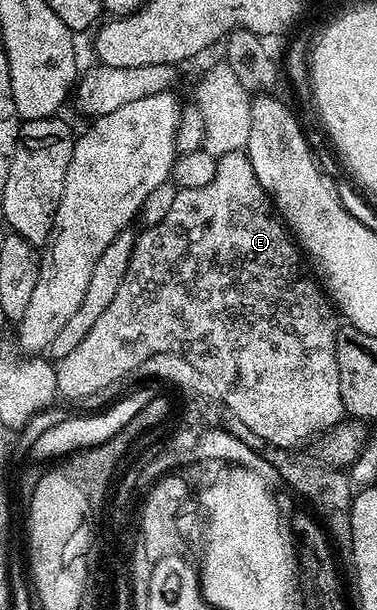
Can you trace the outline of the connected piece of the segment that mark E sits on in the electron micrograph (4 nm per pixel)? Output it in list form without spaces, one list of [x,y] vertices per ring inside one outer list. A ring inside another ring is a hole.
[[[246,152],[227,153],[218,158],[217,171],[212,182],[196,189],[179,189],[176,194],[167,209],[167,214],[156,225],[149,226],[144,233],[140,232],[136,236],[133,255],[125,271],[125,279],[121,279],[121,287],[116,297],[109,303],[108,309],[98,317],[97,324],[90,329],[89,335],[85,335],[85,339],[81,339],[75,350],[69,351],[69,355],[58,358],[55,365],[58,396],[72,397],[75,403],[82,402],[83,397],[95,391],[118,386],[117,383],[122,377],[127,377],[134,369],[141,368],[147,360],[150,362],[158,357],[159,349],[183,349],[183,353],[187,353],[187,357],[191,357],[191,361],[195,361],[199,369],[207,369],[207,373],[215,377],[215,389],[219,389],[219,393],[227,397],[226,406],[235,409],[241,423],[245,423],[245,427],[249,427],[249,431],[253,431],[253,435],[257,435],[266,444],[275,445],[278,449],[295,451],[305,446],[303,444],[306,441],[313,440],[318,433],[321,433],[320,435],[331,433],[345,417],[335,358],[335,335],[341,328],[341,321],[326,292],[314,280],[311,282],[303,274],[303,269],[299,266],[300,250],[286,224],[277,216],[270,196],[261,187]]]

